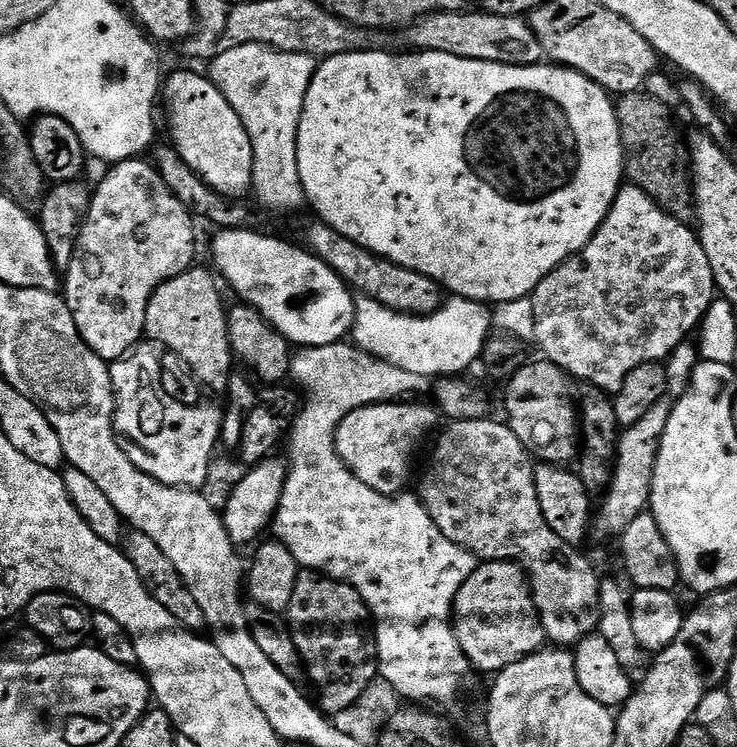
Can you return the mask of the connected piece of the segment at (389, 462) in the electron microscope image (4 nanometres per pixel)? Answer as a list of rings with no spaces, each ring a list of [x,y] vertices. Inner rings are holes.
[[[412,402],[362,406],[346,414],[336,431],[336,449],[344,465],[359,480],[366,482],[370,490],[378,490],[383,496],[397,497],[407,489],[404,487],[412,472],[416,447],[427,438],[438,417],[437,409],[431,403],[408,403]]]

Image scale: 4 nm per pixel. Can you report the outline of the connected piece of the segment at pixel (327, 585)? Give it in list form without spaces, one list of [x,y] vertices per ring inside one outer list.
[[[301,571],[294,586],[294,598],[290,598],[286,623],[306,676],[312,679],[320,695],[320,711],[333,714],[355,709],[362,692],[378,676],[374,621],[358,590],[321,572]]]

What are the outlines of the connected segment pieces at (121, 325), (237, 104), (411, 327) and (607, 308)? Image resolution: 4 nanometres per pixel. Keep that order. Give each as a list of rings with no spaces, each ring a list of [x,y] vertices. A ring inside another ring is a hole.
[[[133,158],[113,163],[109,168],[112,169],[91,193],[89,212],[81,226],[73,258],[62,276],[62,295],[86,346],[94,350],[98,358],[111,362],[128,355],[145,339],[146,306],[154,290],[197,263],[197,221],[188,208],[170,194],[166,182],[162,182],[149,161],[147,164],[144,158]]]
[[[243,44],[211,61],[210,79],[234,106],[254,150],[252,192],[272,212],[296,212],[305,207],[302,178],[298,174],[298,122],[306,90],[316,73],[317,57],[279,52],[264,44]]]
[[[357,295],[356,317],[350,333],[351,343],[369,352],[378,360],[385,360],[394,366],[402,366],[402,370],[410,370],[410,374],[422,374],[429,378],[454,378],[466,371],[475,360],[481,359],[484,346],[494,328],[494,316],[485,305],[476,300],[467,300],[461,296],[445,299],[441,307],[425,316],[414,316],[410,312],[395,312],[382,302],[374,302],[374,298]]]
[[[635,186],[621,187],[620,193],[614,198],[602,226],[590,238],[590,242],[575,256],[569,260],[564,260],[542,282],[538,282],[536,289],[532,291],[531,302],[534,306],[534,330],[536,331],[535,343],[540,344],[543,359],[549,360],[550,363],[556,364],[563,372],[568,373],[569,377],[577,381],[593,384],[596,388],[602,389],[603,392],[615,394],[622,386],[626,374],[634,370],[634,366],[643,364],[658,364],[667,361],[679,344],[685,343],[688,336],[697,331],[701,320],[708,312],[708,308],[713,300],[717,299],[718,289],[716,279],[710,270],[710,258],[706,258],[706,250],[702,250],[699,235],[695,231],[688,229],[689,225],[682,220],[676,220],[670,213],[665,212],[659,204],[652,201],[641,188]]]

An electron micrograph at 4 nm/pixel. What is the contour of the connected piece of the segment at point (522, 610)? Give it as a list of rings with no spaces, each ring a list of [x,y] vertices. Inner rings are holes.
[[[510,560],[477,563],[474,574],[462,582],[462,590],[458,590],[452,604],[452,629],[456,632],[458,646],[480,674],[501,672],[506,666],[539,651],[546,644],[528,574]]]

